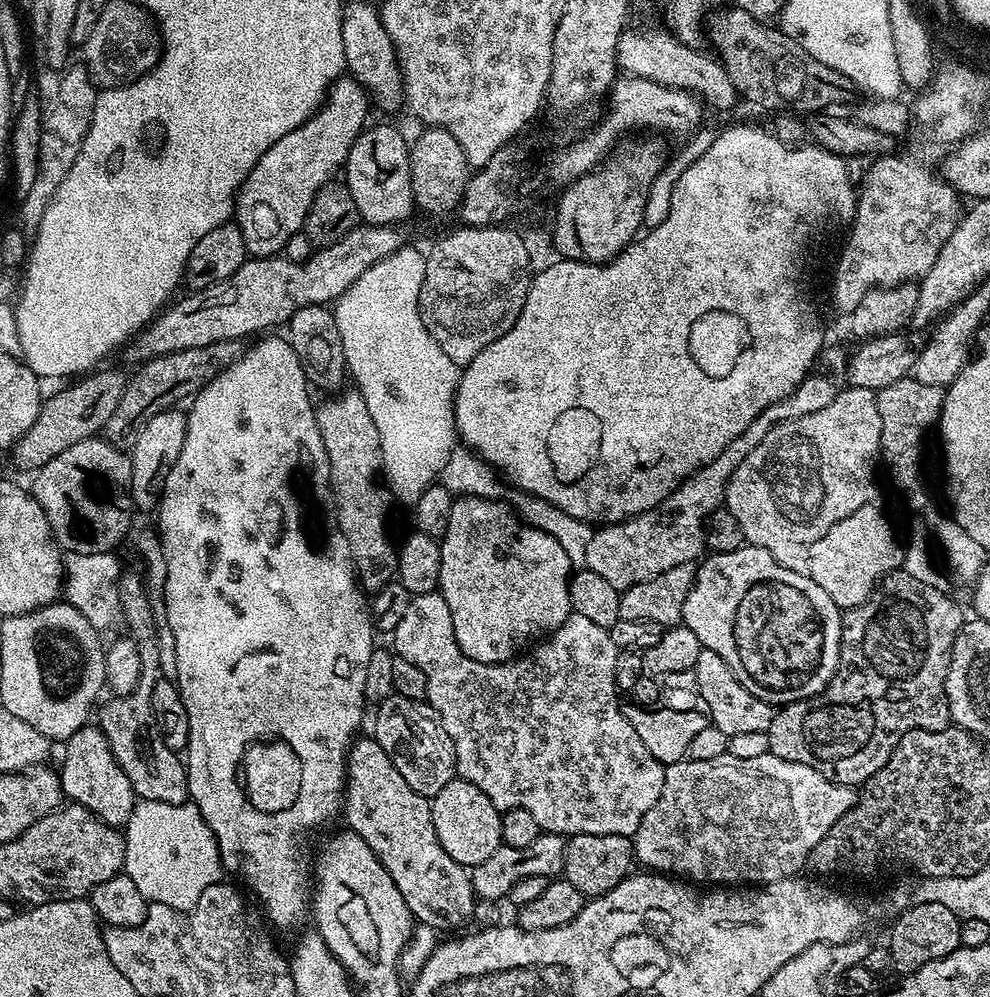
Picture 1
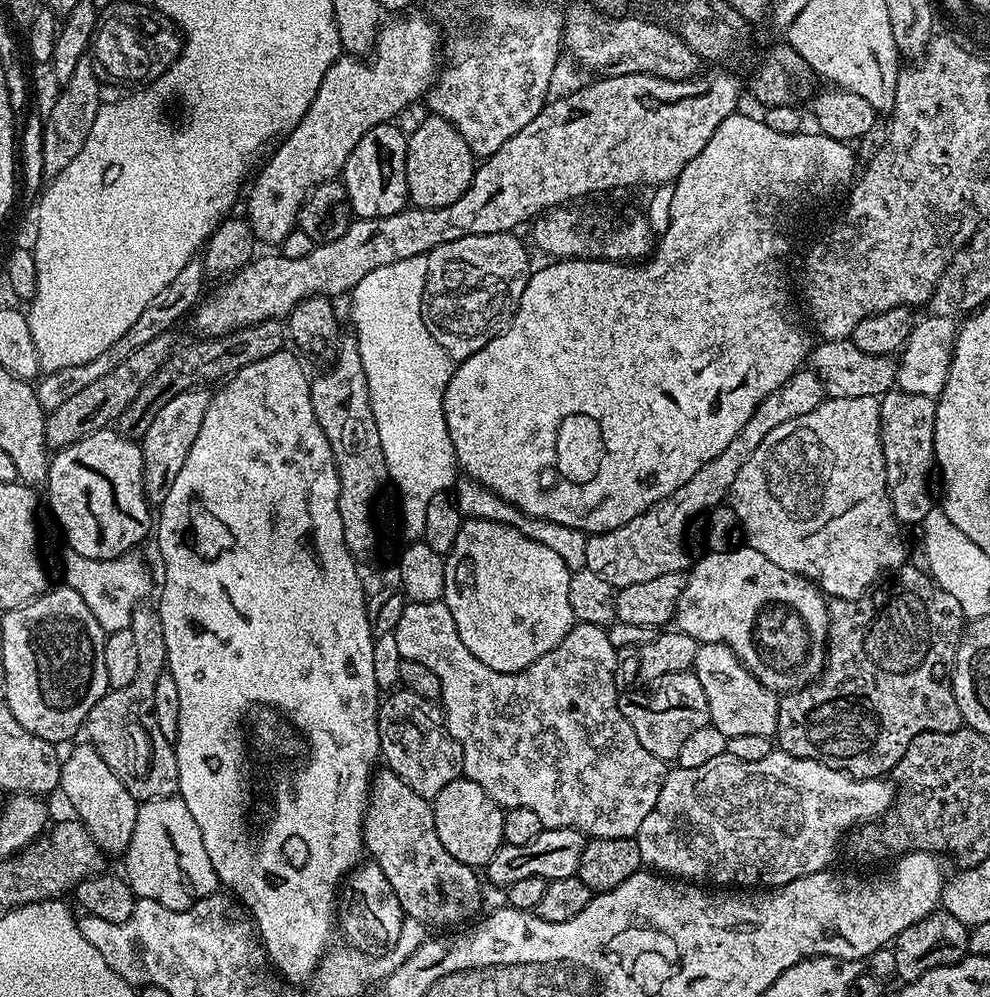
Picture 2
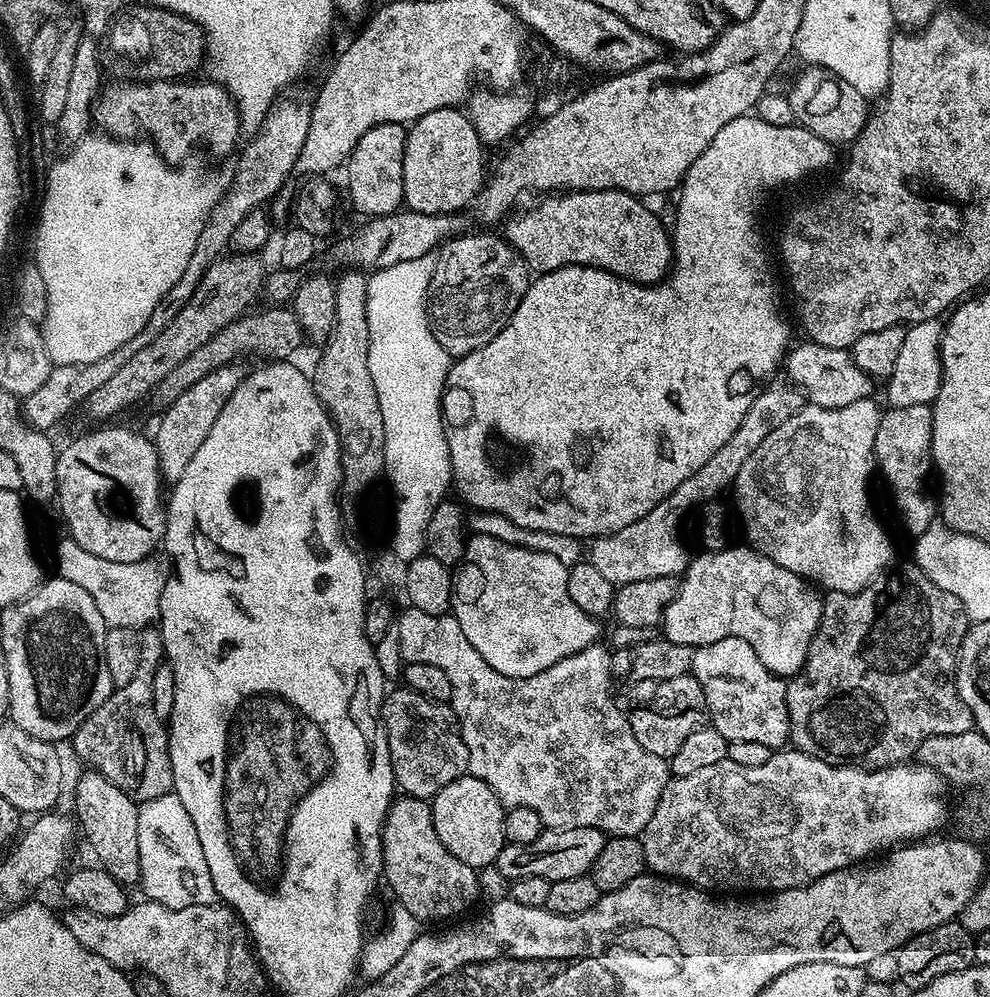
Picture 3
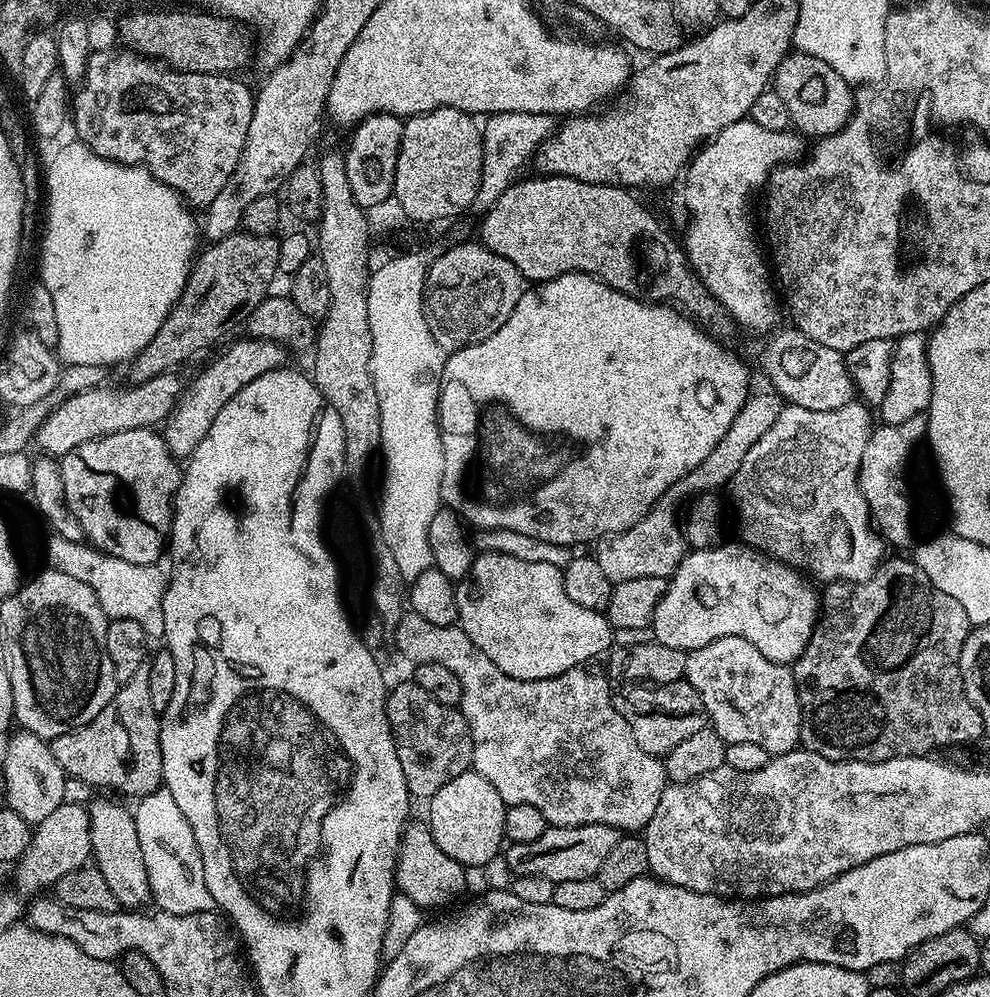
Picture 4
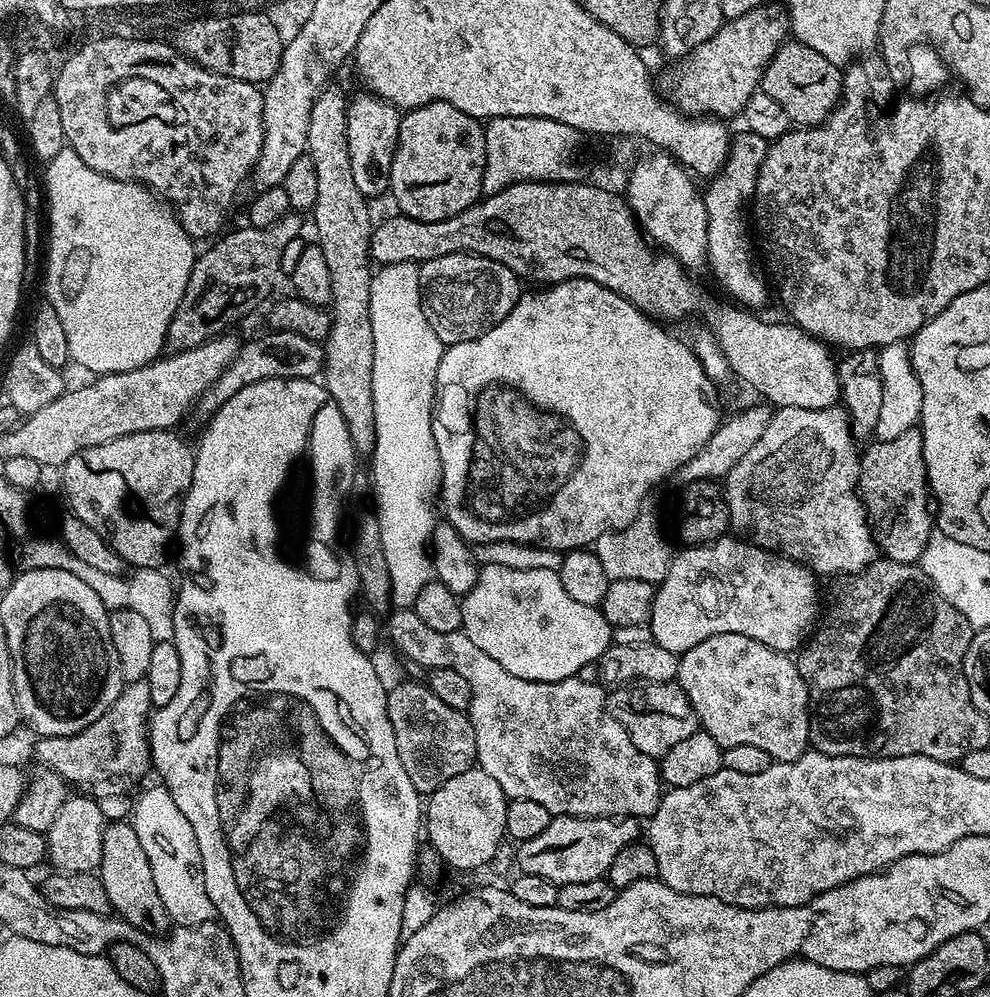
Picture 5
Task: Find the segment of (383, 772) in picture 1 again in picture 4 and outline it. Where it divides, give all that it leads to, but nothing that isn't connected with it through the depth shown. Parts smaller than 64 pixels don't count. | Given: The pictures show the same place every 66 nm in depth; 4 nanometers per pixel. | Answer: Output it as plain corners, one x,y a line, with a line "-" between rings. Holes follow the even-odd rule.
409,823
400,840
400,853
396,859
396,887
421,910
440,908
464,892
465,865
459,864
450,854
442,854
442,846
434,842
427,823

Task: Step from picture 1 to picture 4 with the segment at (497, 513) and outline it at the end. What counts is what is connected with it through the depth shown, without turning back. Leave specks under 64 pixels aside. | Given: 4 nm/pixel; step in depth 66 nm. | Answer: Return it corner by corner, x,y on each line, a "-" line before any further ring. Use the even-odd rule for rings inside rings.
480,552
472,561
470,575
456,584
456,601
458,602
458,614
460,615
458,627
486,654
486,658
490,658
490,662
494,662
494,666
498,666
498,670
502,670
502,674
508,674
512,678
534,680
561,676
566,670
587,665
589,663
587,660
592,660
595,656
602,655
608,647
611,649
614,644
614,629
609,624
607,615
594,610
586,610
586,606
578,606
578,602
572,601
566,595
562,569
558,566
550,566
550,562
524,562
522,558
512,558
510,554

